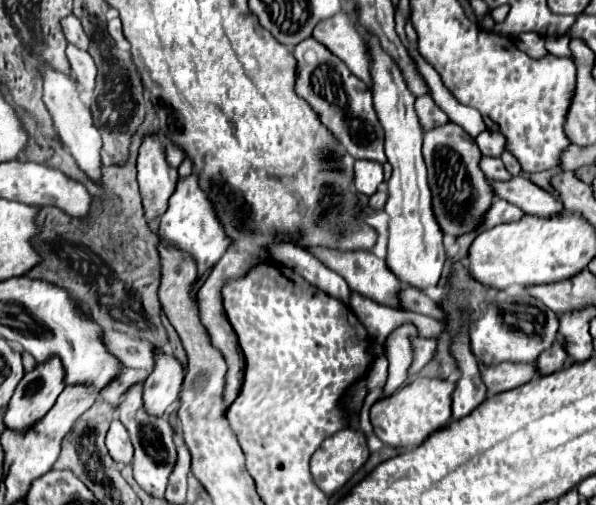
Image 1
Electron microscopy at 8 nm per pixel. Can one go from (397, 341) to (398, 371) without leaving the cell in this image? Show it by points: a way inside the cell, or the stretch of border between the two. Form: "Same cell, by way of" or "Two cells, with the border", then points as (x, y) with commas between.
Same cell, by way of (398, 356)

